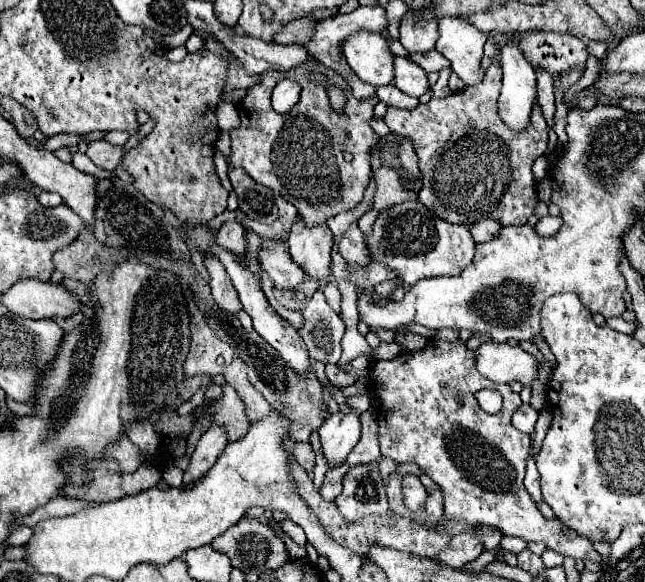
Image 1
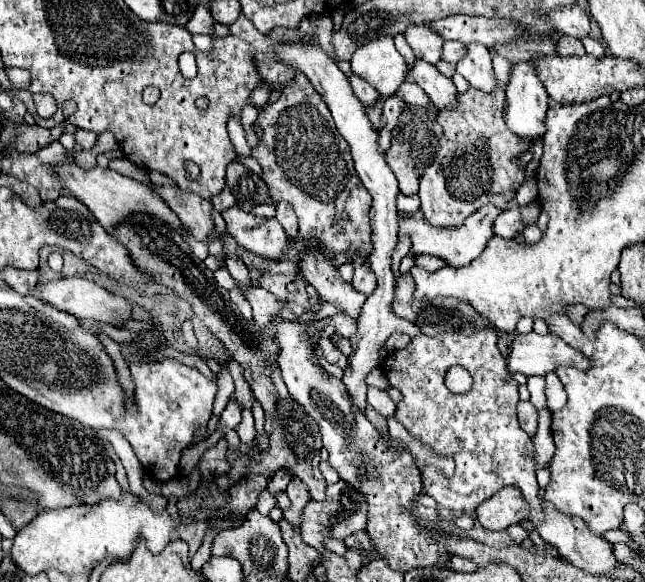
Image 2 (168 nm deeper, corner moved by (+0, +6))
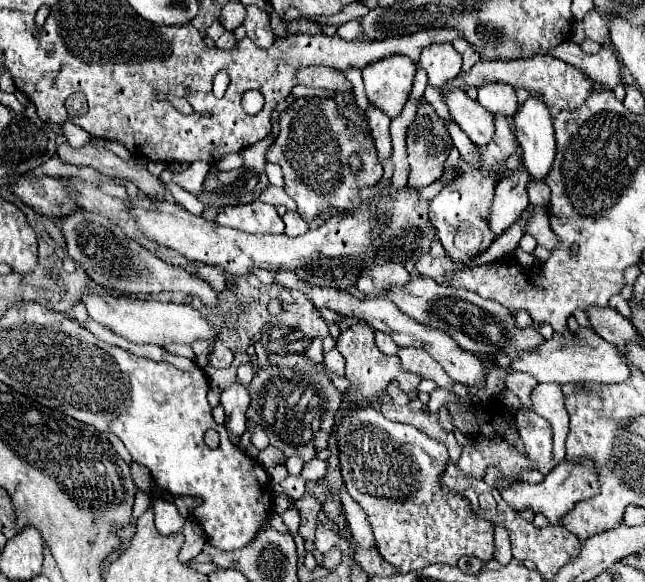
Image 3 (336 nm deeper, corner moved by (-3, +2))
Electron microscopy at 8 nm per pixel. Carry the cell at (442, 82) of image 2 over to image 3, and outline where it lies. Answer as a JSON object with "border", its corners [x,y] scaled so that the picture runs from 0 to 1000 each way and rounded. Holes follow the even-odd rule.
{"border":[[[682,153],[685,174],[691,177],[698,201],[738,249],[760,246],[766,232],[766,211],[760,191],[753,191],[741,174],[732,174],[716,153]]]}

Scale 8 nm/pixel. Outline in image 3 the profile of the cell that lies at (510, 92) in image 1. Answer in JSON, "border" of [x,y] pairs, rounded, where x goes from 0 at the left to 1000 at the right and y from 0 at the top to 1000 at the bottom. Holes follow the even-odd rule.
{"border":[[[822,163],[803,180],[803,191],[794,198],[794,211],[800,218],[803,249],[809,253],[812,290],[822,304],[843,308],[862,266],[853,184],[834,170],[834,163]]]}

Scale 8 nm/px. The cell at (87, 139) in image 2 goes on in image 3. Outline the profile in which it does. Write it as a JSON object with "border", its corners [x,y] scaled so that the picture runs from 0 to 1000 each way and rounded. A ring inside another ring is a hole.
{"border":[[[109,208],[96,215],[96,225],[99,225],[99,232],[105,235],[105,246],[109,246],[115,256],[124,256],[127,249],[140,246],[140,232],[136,232],[133,225],[127,225],[127,218],[112,215]]]}

